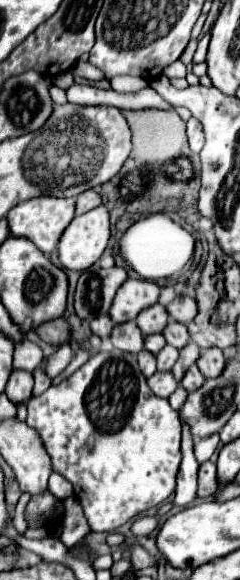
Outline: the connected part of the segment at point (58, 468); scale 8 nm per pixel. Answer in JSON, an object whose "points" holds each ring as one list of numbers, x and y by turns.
{"points":[[112,349,92,355,70,379,52,385,28,401,26,425,40,435,52,459,52,469,74,485,74,495,92,531,114,531,142,511,166,501,176,489,174,481,182,459,180,415,170,407,168,399,156,397,150,391,132,353]]}

